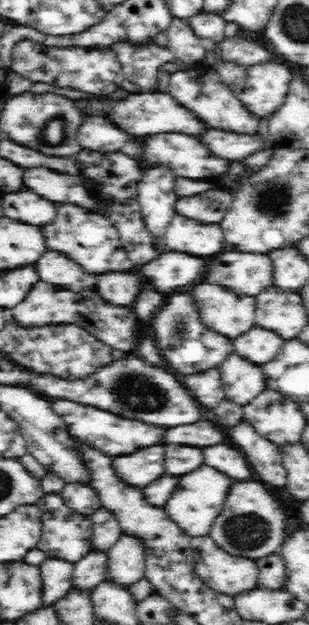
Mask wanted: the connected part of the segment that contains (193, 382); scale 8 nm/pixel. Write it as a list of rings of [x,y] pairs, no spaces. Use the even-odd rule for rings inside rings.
[[[220,367],[188,375],[184,377],[184,383],[194,393],[194,397],[198,397],[198,403],[202,403],[204,408],[208,407],[209,411],[225,399],[226,392],[222,384]]]

